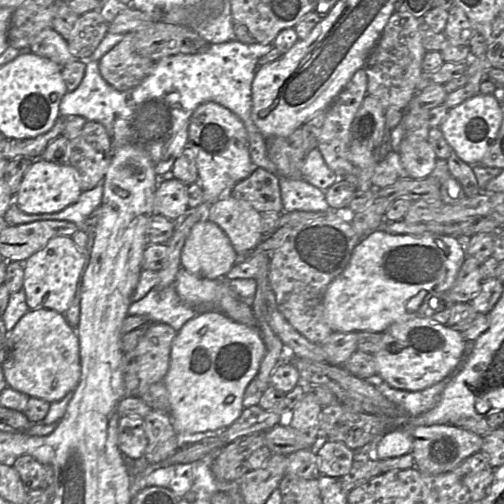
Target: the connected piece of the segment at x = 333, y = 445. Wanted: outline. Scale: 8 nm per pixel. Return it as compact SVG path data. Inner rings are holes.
M322 441L315 449L320 475L341 478L348 474L354 462L354 453L342 442Z

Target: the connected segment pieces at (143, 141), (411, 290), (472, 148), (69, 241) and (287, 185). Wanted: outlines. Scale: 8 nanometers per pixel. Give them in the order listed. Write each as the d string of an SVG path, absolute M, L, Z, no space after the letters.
M107 32L97 49L86 61L84 77L74 91L67 92L60 103L60 117L81 116L87 121L101 123L107 130L113 151L124 146L133 145L148 153L154 163L154 169L159 177L168 177L174 162L182 154L188 144L188 127L195 109L205 102L215 102L227 108L245 125L248 134L248 146L251 160L255 167L264 168L277 174L275 164L267 153L267 142L251 118L251 85L258 68L258 60L269 53L272 44L245 44L237 40L220 44L210 44L208 48L197 54L176 54L165 57L155 63L154 69L138 86L127 91L117 91L102 77L98 61L116 44L123 40L125 34Z
M376 229L361 238L347 267L328 286L323 298L325 320L332 331L336 332L384 333L394 323L421 317L420 307L427 296L435 292L448 292L465 259L466 247L455 236L434 233L393 234Z
M476 94L448 110L440 130L452 150L465 163L480 164L490 146L496 140L503 120L502 108L494 94Z
M57 236L48 241L45 247L32 254L24 261L24 283L23 290L26 295L26 302L29 310L50 309L64 314L71 306L77 286L79 276L85 262L85 254L76 247L73 239L69 236Z
M279 177L283 212L326 212L331 210L324 191L303 179Z

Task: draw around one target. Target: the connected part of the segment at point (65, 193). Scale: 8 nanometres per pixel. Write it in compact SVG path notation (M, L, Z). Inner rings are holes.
M36 159L25 172L14 202L27 214L56 213L77 202L82 192L77 172L69 163Z

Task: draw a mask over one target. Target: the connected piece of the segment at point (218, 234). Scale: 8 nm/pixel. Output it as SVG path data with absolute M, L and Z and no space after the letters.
M201 220L191 229L181 252L181 267L206 279L225 278L236 264L237 253L224 231L214 222Z

